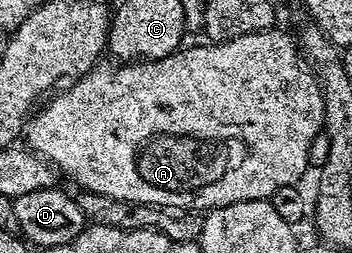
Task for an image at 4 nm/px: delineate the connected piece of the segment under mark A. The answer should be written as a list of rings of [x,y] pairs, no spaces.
[[[273,26],[265,32],[251,32],[233,40],[203,43],[196,44],[193,48],[181,47],[166,58],[124,62],[116,66],[120,68],[111,68],[105,62],[96,64],[92,71],[80,79],[72,80],[65,92],[57,91],[51,97],[53,100],[29,119],[26,125],[27,147],[43,156],[63,175],[65,172],[74,183],[81,184],[79,187],[83,191],[106,194],[110,198],[118,198],[131,204],[151,204],[165,210],[211,210],[230,206],[234,202],[268,200],[274,190],[282,190],[282,186],[299,185],[304,172],[309,171],[310,142],[314,142],[324,126],[324,99],[320,83],[304,63],[293,33],[291,36],[290,33],[283,32],[280,26]]]

